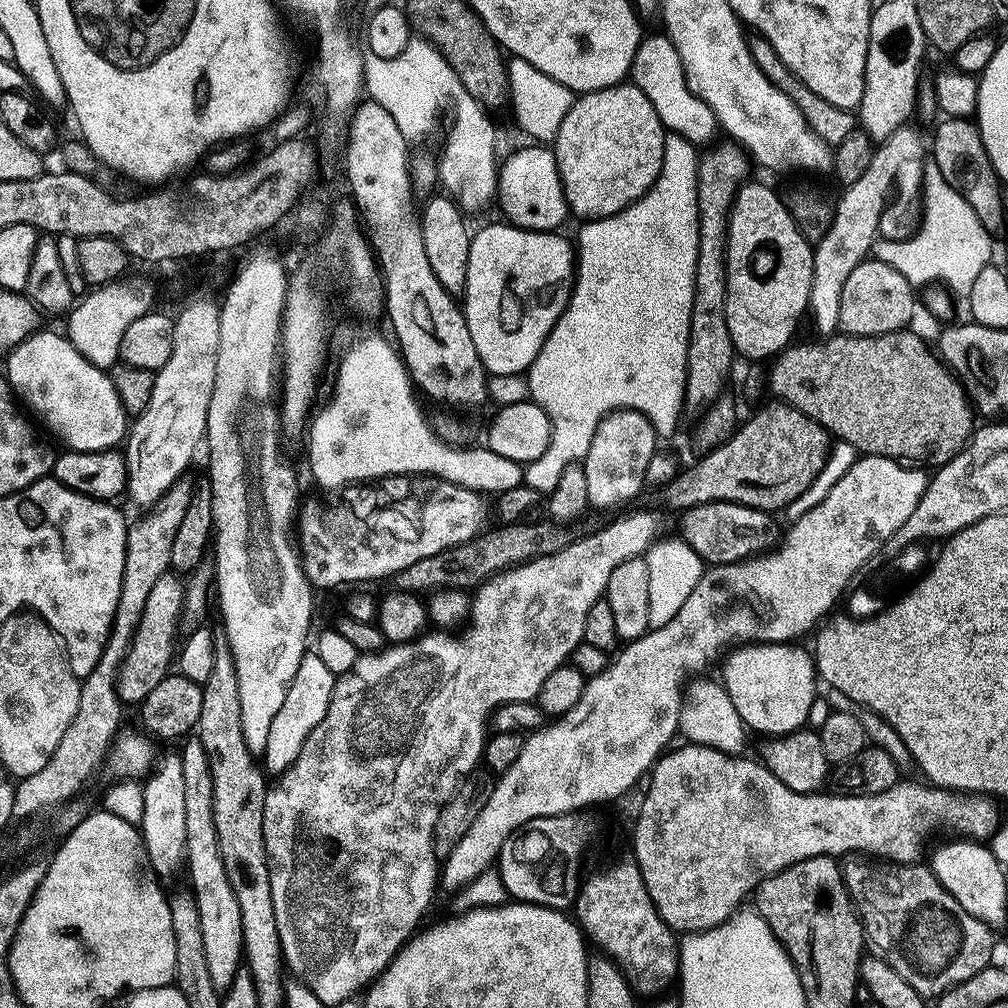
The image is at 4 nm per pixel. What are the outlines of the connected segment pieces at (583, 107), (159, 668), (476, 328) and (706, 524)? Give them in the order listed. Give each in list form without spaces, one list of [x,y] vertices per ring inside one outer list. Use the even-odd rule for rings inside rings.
[[[631,83],[581,95],[554,141],[569,213],[580,222],[591,222],[629,211],[658,182],[665,139],[658,110]]]
[[[169,570],[165,576],[158,578],[158,583],[154,586],[154,591],[150,593],[150,599],[146,602],[146,610],[142,610],[141,621],[138,622],[136,633],[132,638],[132,644],[128,650],[128,657],[122,662],[120,673],[116,679],[116,689],[120,695],[120,701],[126,706],[139,706],[143,704],[150,694],[154,694],[154,689],[161,684],[170,674],[168,666],[174,662],[174,648],[172,646],[176,640],[176,628],[180,622],[180,612],[186,606],[186,584],[176,572]]]
[[[507,222],[492,224],[472,236],[469,274],[462,293],[462,311],[468,319],[470,334],[489,377],[523,377],[542,352],[542,346],[562,318],[572,299],[578,256],[574,244],[564,234],[527,232]]]
[[[727,503],[704,504],[685,511],[682,518],[684,518],[682,539],[708,566],[741,564],[744,560],[765,555],[778,544],[776,524],[772,521],[775,519],[769,513],[760,512],[758,509]]]

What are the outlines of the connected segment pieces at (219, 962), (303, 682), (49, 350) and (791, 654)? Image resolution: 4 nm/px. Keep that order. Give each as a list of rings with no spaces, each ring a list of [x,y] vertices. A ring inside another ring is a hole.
[[[192,738],[182,749],[182,775],[186,778],[186,842],[188,855],[186,857],[186,872],[192,875],[191,891],[197,902],[198,915],[201,918],[202,939],[205,943],[207,969],[210,979],[217,992],[223,994],[234,986],[234,978],[242,971],[245,963],[244,935],[242,934],[242,906],[238,906],[238,898],[234,894],[234,886],[230,886],[230,878],[226,876],[226,862],[222,858],[218,826],[214,824],[214,778],[210,770],[210,758],[199,738]]]
[[[305,655],[302,666],[298,666],[298,674],[286,694],[286,702],[283,703],[282,710],[278,710],[278,718],[274,718],[274,726],[270,729],[270,742],[262,757],[263,767],[269,777],[280,777],[286,770],[290,770],[290,766],[294,766],[294,762],[298,762],[298,754],[302,754],[310,734],[314,734],[314,730],[322,726],[330,710],[334,689],[334,673],[326,666],[323,655]]]
[[[37,331],[36,335],[23,340],[16,348],[11,349],[6,378],[13,391],[22,391],[31,406],[44,418],[49,428],[68,444],[71,451],[84,453],[107,452],[117,449],[126,439],[130,430],[130,417],[121,399],[111,375],[100,369],[77,350],[67,335],[56,332]]]
[[[757,643],[743,645],[725,657],[722,683],[749,731],[779,738],[803,731],[809,725],[812,706],[820,696],[820,682],[811,653],[796,647]]]

